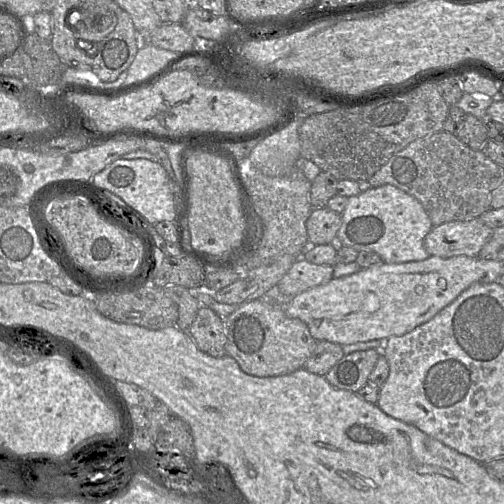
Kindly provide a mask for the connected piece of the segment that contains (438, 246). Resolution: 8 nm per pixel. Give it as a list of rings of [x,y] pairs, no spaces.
[[[479,218],[467,221],[452,221],[433,226],[424,238],[424,247],[430,256],[477,257],[490,240],[494,229]]]

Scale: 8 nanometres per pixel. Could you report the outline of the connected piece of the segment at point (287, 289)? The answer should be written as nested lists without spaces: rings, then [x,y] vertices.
[[[298,258],[279,281],[277,287],[285,297],[295,297],[311,288],[326,284],[333,278],[334,267],[317,265]]]

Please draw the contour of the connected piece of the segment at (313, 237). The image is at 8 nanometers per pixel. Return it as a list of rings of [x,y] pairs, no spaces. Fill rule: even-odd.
[[[328,207],[315,208],[306,222],[309,245],[336,243],[341,223],[341,214]]]

